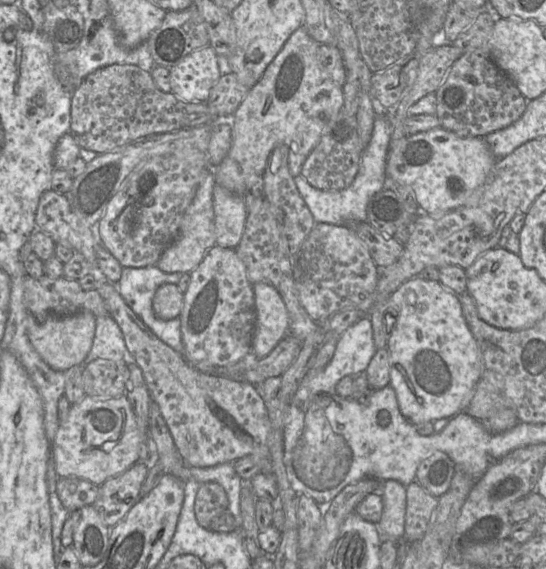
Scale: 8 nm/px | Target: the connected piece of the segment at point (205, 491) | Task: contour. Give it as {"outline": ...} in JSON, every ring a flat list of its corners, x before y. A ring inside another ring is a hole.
{"outline":[[215,482,199,486,194,503,196,520,200,526,209,529,214,517,227,510,228,499,223,487]]}

